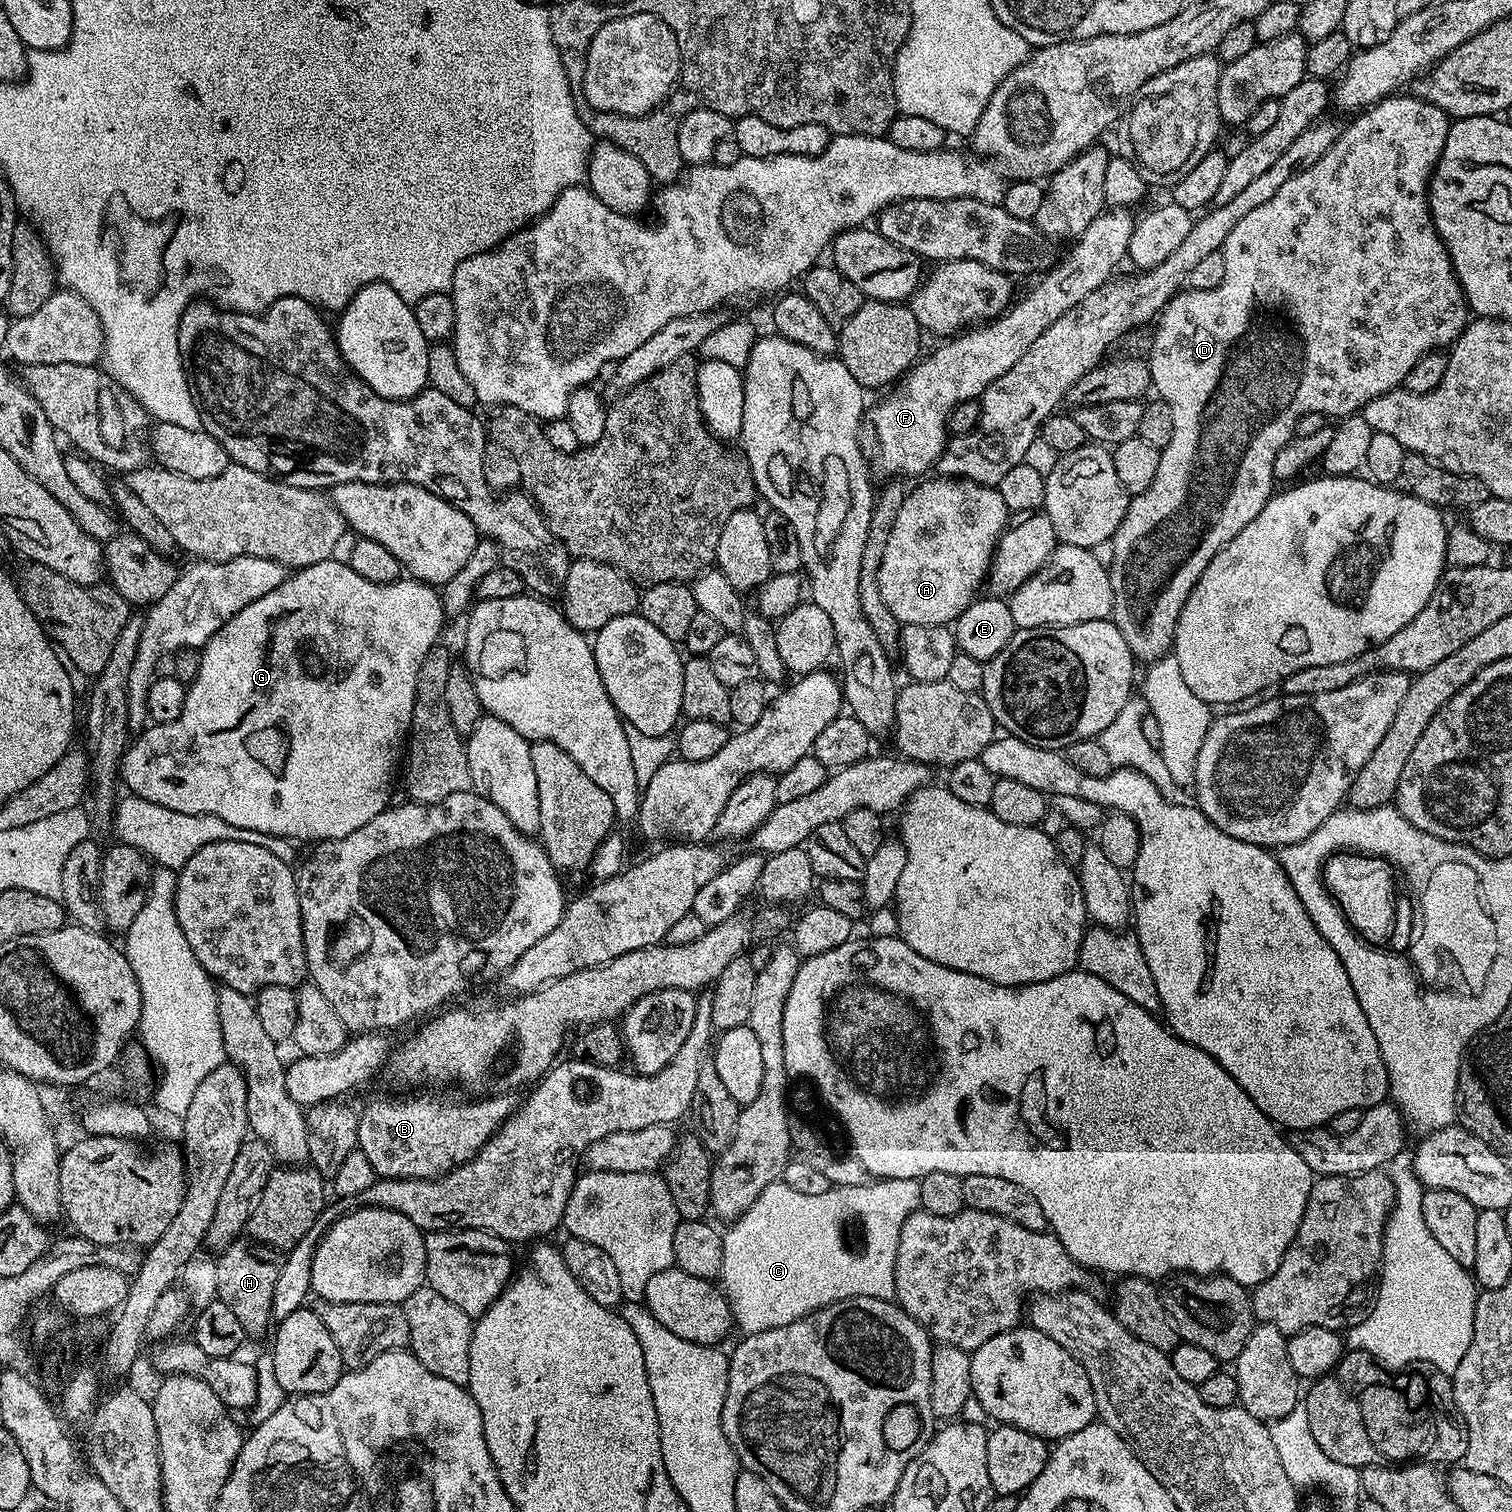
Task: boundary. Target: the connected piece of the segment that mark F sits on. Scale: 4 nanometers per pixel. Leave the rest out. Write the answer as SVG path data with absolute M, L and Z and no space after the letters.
M1114 208L1101 212L1098 218L1094 218L1094 222L1090 222L1090 226L1086 226L1086 230L1081 236L1075 237L1074 243L1071 245L1073 248L1069 250L1068 257L1066 257L1065 260L1063 257L1059 263L1049 268L1047 272L1043 273L1043 275L1039 277L1040 281L1038 281L1037 284L1033 286L1032 293L1030 293L1029 296L1022 297L1020 301L1017 299L1015 303L1009 307L1008 311L1003 313L1003 315L1001 315L999 318L991 322L983 323L981 326L973 327L971 330L961 331L959 334L945 339L943 343L941 343L944 344L941 346L941 348L934 349L928 357L925 355L923 359L913 364L912 367L904 373L902 377L902 384L905 384L905 386L908 387L905 392L889 391L887 394L884 394L889 394L889 396L882 397L881 400L873 406L873 408L871 405L871 407L867 409L866 432L869 432L869 434L872 435L872 452L870 448L866 459L870 465L871 471L875 473L877 477L880 475L884 476L882 478L905 478L904 476L916 476L915 478L920 478L923 477L925 473L927 473L924 472L927 470L927 468L931 469L933 465L935 465L936 461L939 460L940 455L944 453L945 444L947 444L950 439L950 433L948 431L948 419L950 418L952 411L956 409L956 405L966 402L967 400L974 400L983 396L985 390L987 390L987 387L990 386L990 384L994 382L995 379L1002 378L1002 376L1006 374L1006 372L1010 370L1010 368L1014 366L1016 362L1018 362L1019 358L1022 357L1022 354L1024 354L1026 350L1029 350L1030 346L1033 345L1035 341L1037 341L1038 336L1042 334L1044 330L1050 327L1052 323L1058 321L1058 318L1066 314L1068 310L1081 304L1081 302L1083 302L1083 300L1086 298L1086 294L1090 294L1094 290L1098 290L1103 286L1103 284L1106 284L1109 280L1113 279L1115 272L1112 271L1114 271L1120 263L1125 263L1126 257L1128 255L1128 247L1130 246L1130 238L1132 237L1132 229L1134 227L1134 216L1131 216L1132 214L1133 213L1126 208Z

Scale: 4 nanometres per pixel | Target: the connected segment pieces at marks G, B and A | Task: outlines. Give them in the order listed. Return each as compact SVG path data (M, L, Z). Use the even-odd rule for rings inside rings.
M333 558L323 560L314 566L306 566L305 568L297 568L283 582L282 586L278 586L278 590L270 590L270 594L262 594L262 598L258 598L258 602L250 602L250 606L246 606L246 610L238 610L238 614L234 614L234 618L230 618L230 622L223 624L220 629L208 641L204 643L201 651L201 666L198 669L198 676L194 678L191 684L187 685L184 693L184 705L182 706L182 714L178 714L178 718L174 718L174 722L169 724L153 723L151 726L145 727L139 733L140 736L131 741L130 744L130 760L132 756L132 791L133 797L140 797L146 802L152 802L158 806L166 806L169 810L181 811L182 814L190 814L191 816L217 816L222 818L222 822L230 822L230 826L241 828L242 830L258 830L267 836L282 836L286 840L299 842L299 840L312 840L311 842L319 842L321 840L333 840L334 838L346 838L346 834L358 830L358 826L366 826L366 822L370 822L370 818L374 818L378 814L382 814L385 808L389 807L392 796L392 779L397 779L398 765L402 760L402 753L406 748L406 741L410 735L412 726L412 711L414 710L414 690L418 682L418 666L422 666L422 658L426 658L428 651L437 643L436 640L440 636L440 631L444 628L446 617L444 615L444 607L440 601L439 591L431 584L423 584L421 580L411 578L401 578L393 582L393 584L375 584L374 582L366 582L366 578L362 578L362 574L354 574L354 570L343 559Z
M515 1095L490 1096L487 1098L464 1098L452 1100L448 1096L412 1096L408 1100L396 1100L384 1096L365 1106L359 1113L357 1130L358 1147L370 1166L374 1166L377 1177L385 1180L435 1180L444 1176L451 1168L473 1160L485 1142L505 1124L516 1111L518 1100Z
M963 478L928 479L921 479L917 483L921 484L905 495L877 572L877 586L882 602L900 626L948 626L957 620L962 610L966 610L966 606L970 606L977 599L979 592L976 591L985 587L1000 536L1010 521L1009 508L995 487Z

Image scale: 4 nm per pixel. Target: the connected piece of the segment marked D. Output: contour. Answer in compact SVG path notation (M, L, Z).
M1404 94L1386 96L1377 104L1373 104L1372 107L1365 108L1359 114L1353 115L1349 119L1353 120L1348 125L1346 123L1343 125L1340 136L1334 142L1334 146L1330 146L1330 150L1326 150L1326 154L1322 154L1322 158L1318 158L1318 162L1314 162L1314 166L1310 166L1310 170L1297 172L1295 176L1290 178L1290 182L1285 182L1279 188L1278 194L1274 194L1274 198L1270 198L1270 202L1250 210L1250 214L1246 214L1246 218L1242 218L1242 222L1238 222L1238 226L1234 226L1234 231L1230 233L1230 238L1226 238L1222 249L1226 258L1226 274L1223 275L1222 282L1218 282L1218 286L1214 286L1214 290L1188 288L1177 292L1155 321L1156 333L1152 336L1152 349L1146 353L1146 359L1148 369L1152 375L1152 387L1155 395L1159 399L1164 400L1166 406L1170 406L1170 411L1172 411L1174 434L1170 438L1170 446L1160 449L1158 474L1154 474L1154 482L1150 482L1150 488L1142 493L1141 496L1133 496L1129 499L1126 514L1122 518L1118 530L1111 538L1112 564L1110 560L1107 565L1110 586L1114 594L1110 619L1113 624L1118 626L1118 630L1122 630L1122 638L1126 638L1126 646L1130 646L1133 657L1137 661L1146 660L1145 662L1153 662L1162 659L1173 651L1176 638L1176 623L1182 614L1182 606L1186 606L1186 598L1190 598L1190 590L1194 590L1198 578L1202 578L1202 570L1206 570L1206 566L1210 566L1210 558L1214 558L1214 554L1218 554L1220 548L1225 548L1245 526L1250 526L1250 522L1254 522L1254 518L1258 518L1258 514L1262 514L1262 506L1266 506L1266 502L1274 495L1274 487L1272 488L1272 484L1274 485L1272 474L1274 458L1278 456L1278 450L1282 450L1282 446L1286 446L1286 442L1292 439L1296 431L1298 418L1302 414L1310 414L1311 412L1321 412L1325 418L1332 418L1332 416L1343 418L1359 413L1364 405L1371 402L1374 398L1378 398L1387 392L1397 391L1403 385L1406 374L1413 368L1414 362L1418 362L1420 356L1425 356L1428 352L1447 349L1455 344L1456 339L1464 333L1464 328L1470 322L1468 301L1464 298L1464 291L1460 285L1459 278L1456 276L1456 271L1452 265L1451 258L1448 256L1446 246L1441 242L1439 234L1436 233L1436 227L1432 225L1432 212L1428 208L1428 182L1432 179L1432 169L1436 167L1438 158L1442 154L1442 146L1446 146L1446 134L1448 133L1450 118L1442 110L1438 110L1438 106L1434 106L1430 102L1419 100L1419 98L1411 94L1402 95Z

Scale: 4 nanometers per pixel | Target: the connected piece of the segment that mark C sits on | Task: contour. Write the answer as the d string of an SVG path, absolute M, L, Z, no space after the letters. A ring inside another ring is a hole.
M878 1178L873 1182L860 1186L840 1186L829 1187L826 1194L798 1194L798 1190L790 1190L782 1182L777 1182L766 1186L762 1194L738 1217L737 1220L731 1221L729 1232L723 1233L724 1245L722 1246L722 1270L719 1279L724 1280L722 1291L728 1297L728 1304L732 1308L732 1318L737 1329L741 1328L741 1333L753 1336L766 1330L774 1330L778 1326L786 1326L806 1314L810 1314L819 1308L830 1306L839 1300L854 1298L855 1296L865 1296L866 1298L882 1298L883 1300L895 1301L896 1283L894 1282L894 1262L898 1254L898 1238L902 1234L902 1222L910 1218L912 1212L921 1211L920 1207L920 1181L911 1180L910 1178L890 1178L889 1180ZM857 1220L860 1223L860 1236L864 1241L861 1242L860 1248L851 1248L848 1240L844 1237L844 1224L852 1224Z

